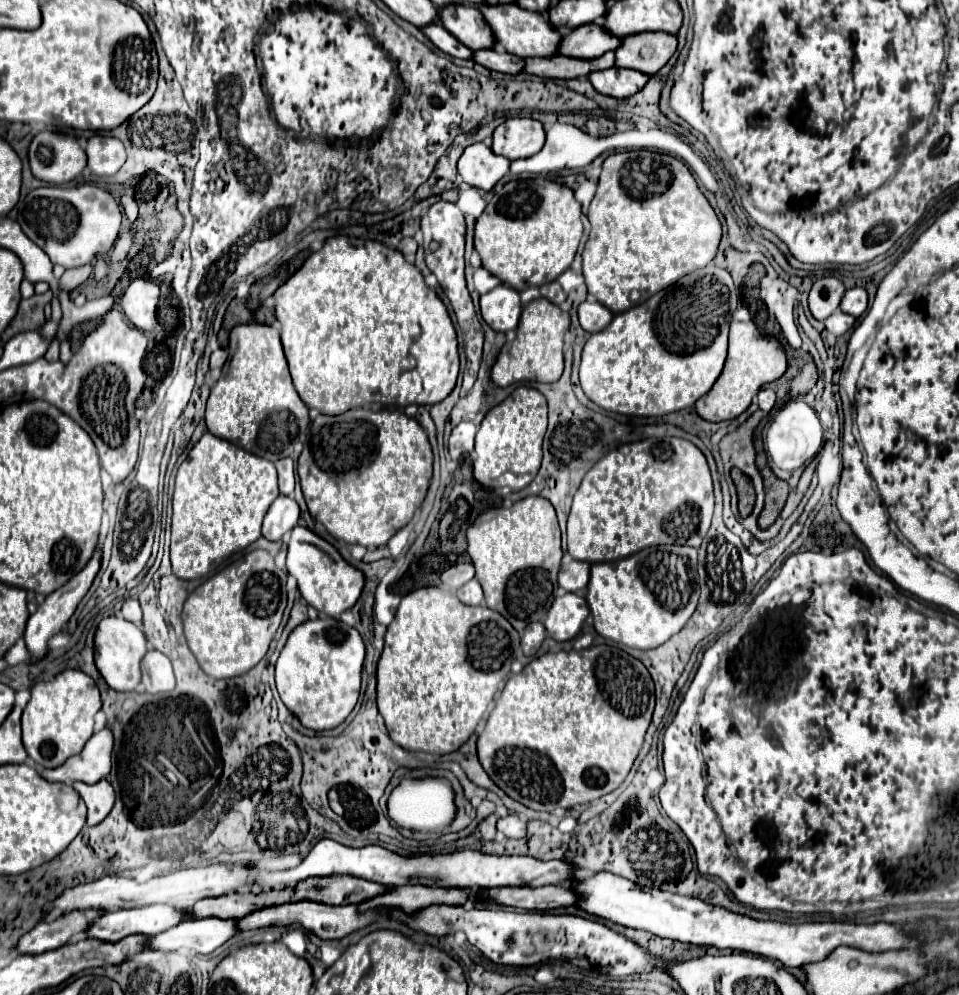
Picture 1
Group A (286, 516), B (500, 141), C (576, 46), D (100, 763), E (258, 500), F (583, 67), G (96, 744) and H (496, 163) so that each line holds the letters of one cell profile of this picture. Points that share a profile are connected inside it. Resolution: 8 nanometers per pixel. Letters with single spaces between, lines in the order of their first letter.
A
B
C
D G
E
F
H

